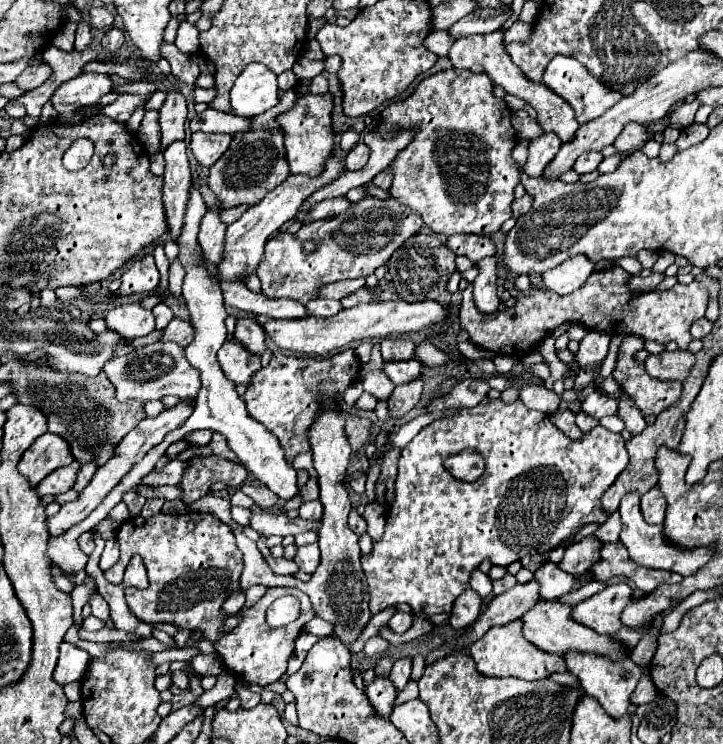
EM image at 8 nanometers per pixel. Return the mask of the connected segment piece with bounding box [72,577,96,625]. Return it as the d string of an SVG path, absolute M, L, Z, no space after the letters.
M86 577L86 583L84 585L78 585L74 591L72 591L72 601L74 601L74 619L78 625L82 625L82 607L90 601L90 595L94 591L94 581L90 577Z

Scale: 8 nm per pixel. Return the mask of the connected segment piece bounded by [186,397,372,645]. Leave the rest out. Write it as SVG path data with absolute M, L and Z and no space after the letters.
M324 397L324 411L320 411L318 419L314 419L314 425L308 433L308 441L312 445L314 453L314 469L318 473L318 485L320 485L320 501L324 505L324 517L322 517L322 529L318 531L318 545L322 553L322 561L318 569L314 571L312 579L302 582L292 576L282 576L273 573L271 568L266 565L264 557L260 555L256 543L248 539L240 525L234 523L230 515L230 501L216 497L216 495L204 495L198 501L186 505L188 511L196 513L212 513L216 515L222 523L226 523L232 533L236 535L236 545L244 553L244 571L240 575L240 587L246 591L252 585L266 585L266 587L296 587L304 591L314 609L316 615L322 617L324 621L334 623L334 635L342 643L352 643L354 639L360 637L360 631L366 627L370 621L370 611L368 611L368 589L366 589L366 577L360 569L360 547L358 547L358 537L350 531L348 527L348 513L350 513L350 499L348 491L344 485L344 477L348 475L348 465L352 457L352 449L348 443L348 437L344 433L344 417L338 413L338 403L332 397Z

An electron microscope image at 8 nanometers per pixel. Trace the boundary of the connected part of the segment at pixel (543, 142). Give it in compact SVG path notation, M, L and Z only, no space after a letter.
M544 133L536 139L530 139L528 157L522 171L526 171L526 175L530 177L540 177L546 165L550 165L550 161L556 157L558 149L560 149L560 139L556 133Z

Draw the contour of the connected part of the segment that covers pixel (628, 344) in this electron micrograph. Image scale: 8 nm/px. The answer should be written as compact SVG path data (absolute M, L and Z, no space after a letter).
M626 335L620 343L620 349L618 349L618 361L616 361L616 367L612 371L612 377L614 381L620 385L620 389L630 397L634 399L634 403L640 407L642 415L658 415L660 411L664 411L666 407L670 407L672 403L676 403L680 399L680 393L682 393L682 383L678 381L658 381L654 377L650 377L644 369L644 361L636 361L634 355L638 351L644 349L644 339L642 337L634 337L634 335Z

